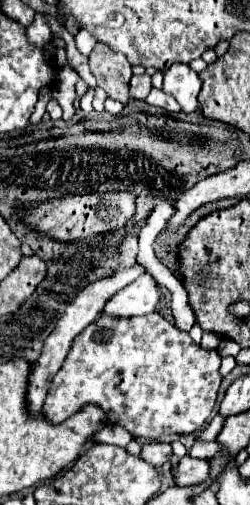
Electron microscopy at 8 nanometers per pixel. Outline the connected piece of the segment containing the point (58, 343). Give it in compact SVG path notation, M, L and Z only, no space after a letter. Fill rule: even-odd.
M135 262L133 266L129 268L119 268L117 272L113 272L111 276L107 278L99 278L97 282L91 282L89 286L85 286L77 298L67 306L65 314L59 318L55 330L49 334L49 338L45 340L45 346L43 346L43 352L39 356L39 360L33 364L33 370L31 370L31 376L29 376L29 390L27 390L27 402L29 402L29 412L31 414L39 414L41 408L43 408L43 402L45 402L45 396L47 396L47 390L51 386L51 380L53 376L61 370L63 366L63 360L71 348L71 342L77 334L81 334L81 330L85 330L85 326L89 326L95 318L101 316L101 306L105 306L105 300L109 300L117 290L121 290L121 286L127 286L129 282L137 280L141 274L145 272L145 268Z

